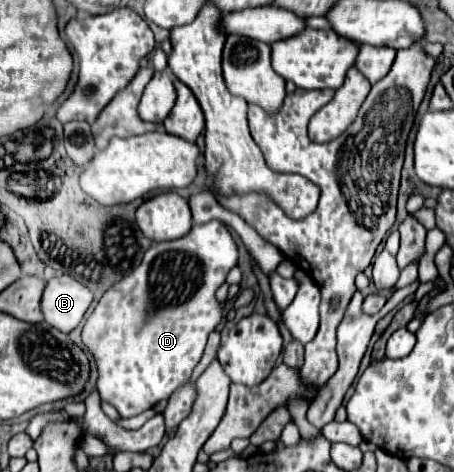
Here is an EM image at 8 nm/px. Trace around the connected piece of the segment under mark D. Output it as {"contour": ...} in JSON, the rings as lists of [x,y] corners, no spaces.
{"contour":[[[220,220],[194,224],[192,230],[178,240],[152,242],[142,264],[102,296],[82,330],[82,342],[94,354],[98,364],[97,390],[102,401],[109,402],[120,416],[128,418],[152,408],[190,380],[192,370],[202,358],[210,332],[224,320],[224,308],[216,300],[216,290],[226,282],[228,272],[236,264],[238,244]]]}

